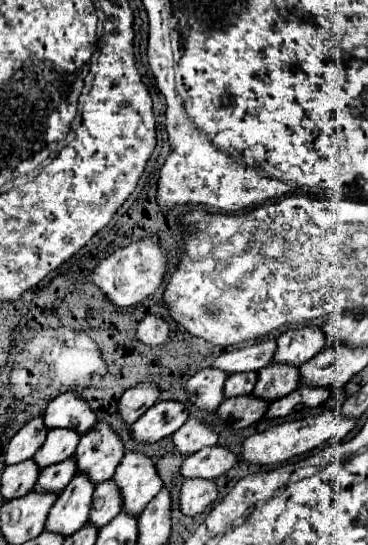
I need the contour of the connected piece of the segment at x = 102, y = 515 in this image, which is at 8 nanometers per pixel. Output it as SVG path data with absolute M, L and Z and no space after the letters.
M107 480L105 484L97 484L95 494L93 494L93 510L89 514L89 522L95 528L103 528L119 512L121 512L121 492L117 492L117 486L113 484L113 480Z

